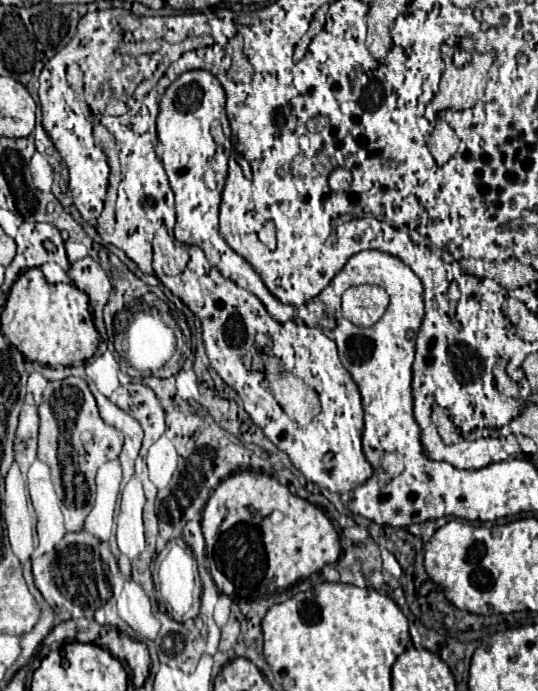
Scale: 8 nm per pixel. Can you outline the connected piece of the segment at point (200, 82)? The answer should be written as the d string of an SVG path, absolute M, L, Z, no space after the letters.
M190 70L176 78L164 92L158 114L158 146L156 154L162 160L170 186L176 194L176 240L184 244L196 244L206 252L206 258L226 278L240 288L250 290L266 310L274 316L274 296L258 276L258 272L238 256L218 232L218 206L222 190L228 178L228 159L233 144L222 130L221 121L226 118L226 94L214 74L206 70Z

